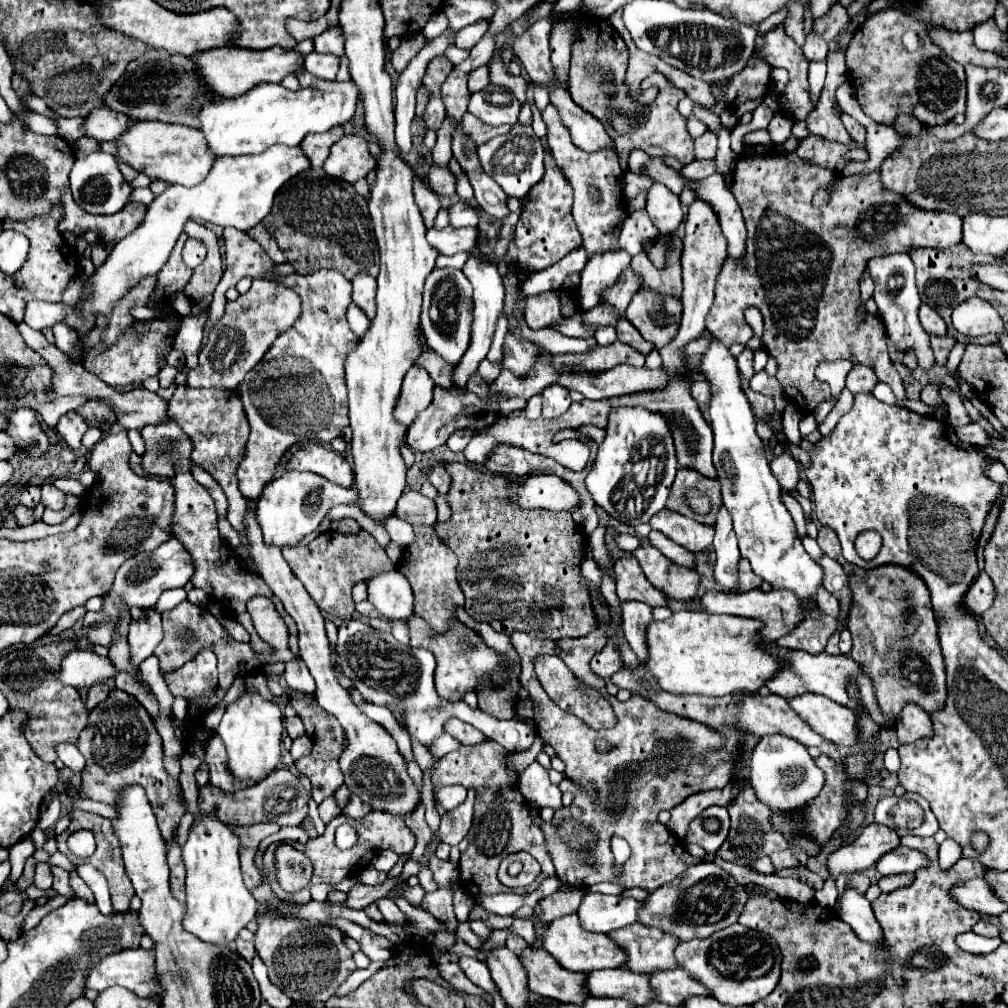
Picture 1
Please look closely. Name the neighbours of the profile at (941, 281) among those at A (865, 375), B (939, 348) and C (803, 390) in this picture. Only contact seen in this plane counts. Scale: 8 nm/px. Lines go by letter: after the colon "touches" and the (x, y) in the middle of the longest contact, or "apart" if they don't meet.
A: apart
B: touches (953, 337)
C: touches (923, 247)

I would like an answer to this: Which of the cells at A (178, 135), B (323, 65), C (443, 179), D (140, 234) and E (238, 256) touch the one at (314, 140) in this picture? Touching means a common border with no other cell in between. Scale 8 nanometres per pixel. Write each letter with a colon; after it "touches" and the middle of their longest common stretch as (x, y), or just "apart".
A: apart
B: apart
C: apart
D: touches (305, 156)
E: apart

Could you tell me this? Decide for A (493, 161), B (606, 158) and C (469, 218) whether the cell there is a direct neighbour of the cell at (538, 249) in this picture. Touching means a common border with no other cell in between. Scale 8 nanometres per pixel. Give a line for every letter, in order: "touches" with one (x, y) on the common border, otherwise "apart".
A: touches (544, 171)
B: touches (567, 183)
C: apart

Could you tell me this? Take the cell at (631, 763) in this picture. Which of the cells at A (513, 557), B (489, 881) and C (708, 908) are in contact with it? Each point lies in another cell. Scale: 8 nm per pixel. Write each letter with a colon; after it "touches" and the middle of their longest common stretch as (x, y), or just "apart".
A: touches (551, 638)
B: touches (546, 845)
C: touches (676, 877)

